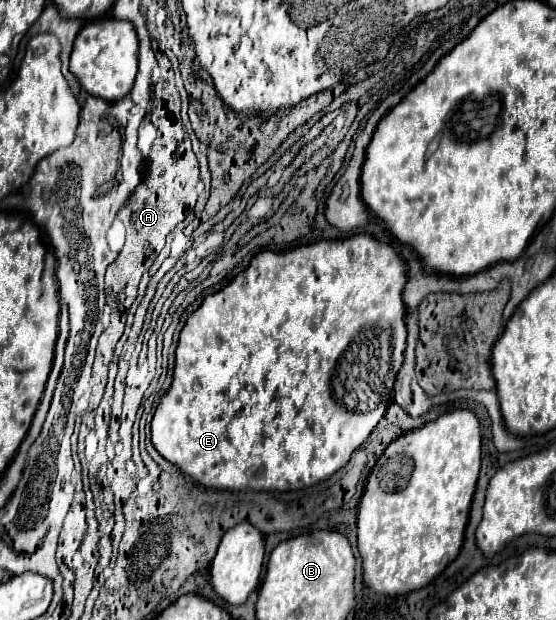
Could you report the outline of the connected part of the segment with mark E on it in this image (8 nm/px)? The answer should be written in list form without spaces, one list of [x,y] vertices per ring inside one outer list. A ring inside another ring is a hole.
[[[357,234],[343,240],[321,240],[281,254],[255,254],[243,274],[239,274],[217,294],[203,300],[203,304],[189,316],[179,334],[173,382],[167,394],[161,398],[161,404],[151,422],[151,442],[157,452],[195,482],[217,490],[241,490],[249,486],[251,490],[289,492],[309,488],[339,472],[349,462],[353,450],[369,438],[393,400],[393,384],[403,364],[407,338],[405,302],[401,300],[401,288],[405,288],[407,274],[409,270],[405,258],[399,256],[389,244],[375,240],[371,234]]]

